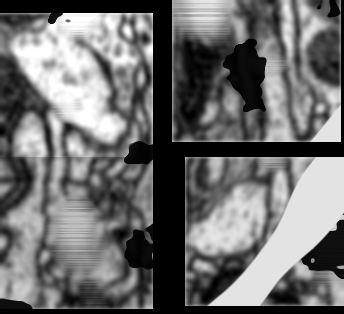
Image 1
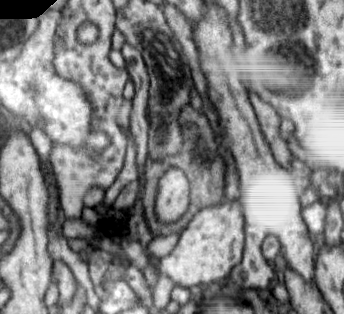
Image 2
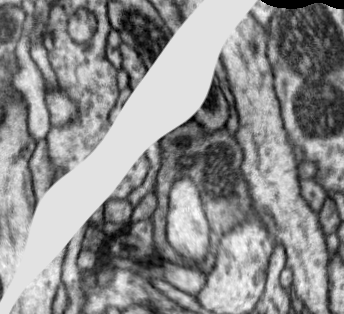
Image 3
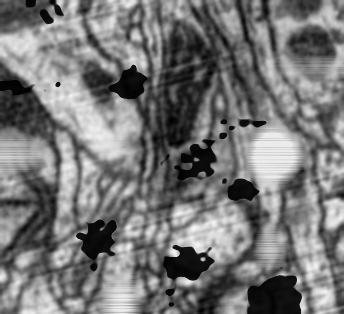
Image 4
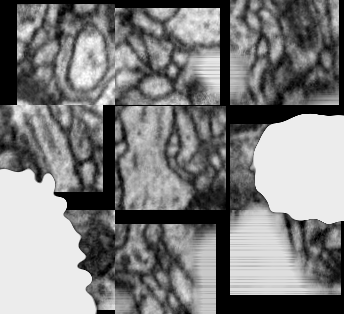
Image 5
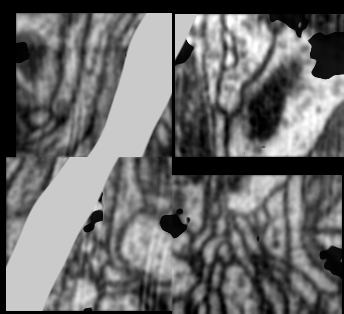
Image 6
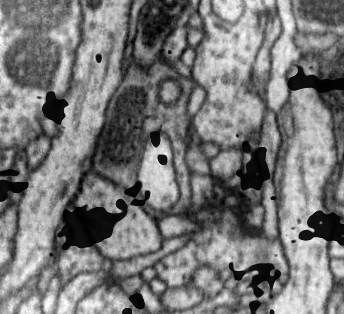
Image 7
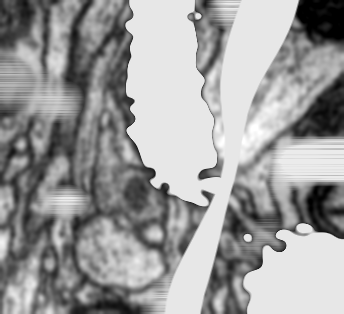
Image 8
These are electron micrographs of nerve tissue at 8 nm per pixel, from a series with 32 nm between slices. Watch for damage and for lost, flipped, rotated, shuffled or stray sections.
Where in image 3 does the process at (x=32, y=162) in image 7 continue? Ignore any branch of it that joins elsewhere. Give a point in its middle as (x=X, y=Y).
(x=314, y=193)

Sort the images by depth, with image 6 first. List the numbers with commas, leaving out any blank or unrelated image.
6, 4, 8, 1, 2, 5, 3, 7

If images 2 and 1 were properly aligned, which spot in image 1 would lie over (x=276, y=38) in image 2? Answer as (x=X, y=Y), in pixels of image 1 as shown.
(x=327, y=26)

